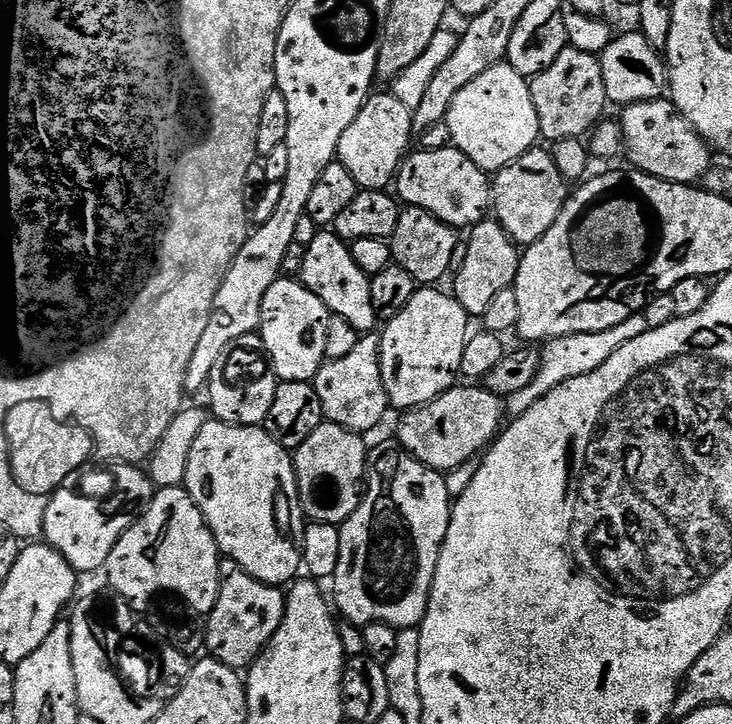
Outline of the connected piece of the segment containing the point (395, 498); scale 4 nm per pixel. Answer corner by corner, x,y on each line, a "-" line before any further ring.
399,446
371,449
370,483
358,510
350,514
345,524
339,525
342,554
338,554
338,570
330,581
335,607
345,621
357,626
382,622
397,630
416,628
424,621
438,558
452,517
452,505
441,473
427,468

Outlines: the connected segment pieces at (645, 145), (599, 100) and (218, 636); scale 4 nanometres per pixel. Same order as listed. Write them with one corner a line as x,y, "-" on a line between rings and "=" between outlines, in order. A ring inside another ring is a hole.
661,98
629,104
623,112
623,143
626,145
626,156
628,154
628,160
632,163
629,165
635,171
671,184
695,185
703,181
713,163
713,153
701,136
692,129
688,119
676,109
671,99
=
567,47
550,62
546,70
531,77
534,110
538,110
540,135
548,142
578,140
589,133
605,119
604,107
610,101
606,94
606,82
602,82
602,66
595,52
=
224,558
220,562
220,593
214,610
206,616
206,652
209,657
237,670
247,669
256,657
268,647
272,636
284,617
286,596
277,585
264,584
250,573
242,571
234,561

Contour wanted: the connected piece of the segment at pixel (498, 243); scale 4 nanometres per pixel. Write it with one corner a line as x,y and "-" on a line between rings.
485,218
479,224
473,224
467,236
468,241
463,245
466,262
455,269
456,281
450,287
450,292
460,303
462,310
468,312
469,317
482,318
486,314
486,306
494,302
496,295
515,285
522,252
495,218

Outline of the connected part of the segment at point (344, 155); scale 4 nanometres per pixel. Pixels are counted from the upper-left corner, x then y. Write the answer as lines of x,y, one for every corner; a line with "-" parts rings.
393,94
368,97
358,118
354,118
346,134
342,134
336,151
338,163
350,170
357,189
384,190
395,181
396,173
409,155
408,143
414,140
412,113
413,109
407,108

